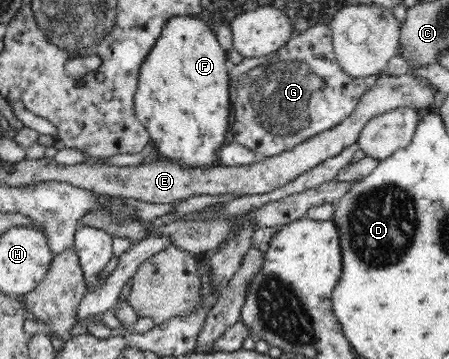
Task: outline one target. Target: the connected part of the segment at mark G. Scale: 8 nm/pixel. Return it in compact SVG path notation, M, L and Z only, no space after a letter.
M316 23L292 36L276 57L239 77L236 102L233 103L234 121L229 125L233 141L262 158L290 151L295 145L338 125L353 112L359 99L374 88L378 79L386 76L386 73L364 78L348 76L337 60L331 28L326 24Z

